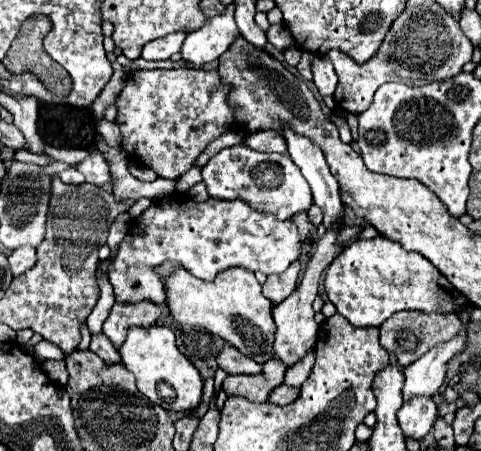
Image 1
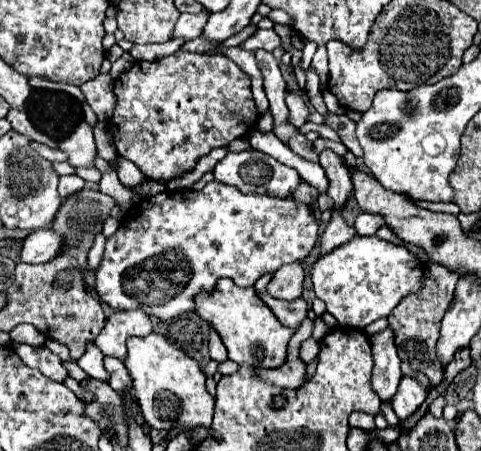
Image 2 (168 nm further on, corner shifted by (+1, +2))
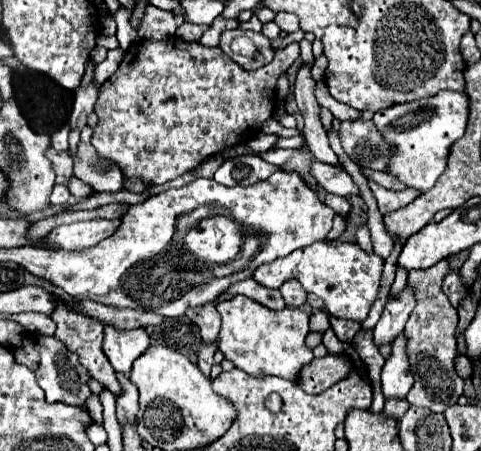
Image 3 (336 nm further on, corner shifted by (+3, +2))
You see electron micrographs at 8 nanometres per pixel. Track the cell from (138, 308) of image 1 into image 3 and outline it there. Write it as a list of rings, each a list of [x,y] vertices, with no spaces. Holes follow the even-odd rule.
[[[109,324],[109,326],[105,326],[103,352],[117,372],[129,374],[133,360],[139,358],[149,348],[149,342],[151,342],[151,338],[145,332],[145,328],[119,330]]]

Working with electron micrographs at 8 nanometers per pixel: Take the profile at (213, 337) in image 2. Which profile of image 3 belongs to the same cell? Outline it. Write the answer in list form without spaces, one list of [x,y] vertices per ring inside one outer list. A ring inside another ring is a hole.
[[[205,304],[199,308],[187,310],[187,316],[191,322],[195,322],[199,326],[203,342],[217,342],[221,318],[219,318],[219,312],[215,310],[215,304]]]

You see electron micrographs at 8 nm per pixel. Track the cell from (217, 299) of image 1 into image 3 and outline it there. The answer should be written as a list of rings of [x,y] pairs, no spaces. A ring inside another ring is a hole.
[[[245,296],[215,302],[215,308],[223,320],[219,332],[219,350],[227,360],[231,360],[247,374],[273,374],[295,382],[301,366],[313,360],[313,352],[305,346],[309,332],[309,316],[301,308],[285,308],[281,312],[275,312]]]

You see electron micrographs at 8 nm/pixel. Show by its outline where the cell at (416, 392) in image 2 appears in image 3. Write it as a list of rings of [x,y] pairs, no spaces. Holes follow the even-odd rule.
[[[401,334],[393,342],[393,354],[389,360],[385,360],[383,372],[381,372],[381,392],[383,396],[405,400],[409,390],[413,388],[413,376],[409,372],[409,362],[405,354],[405,336]]]

